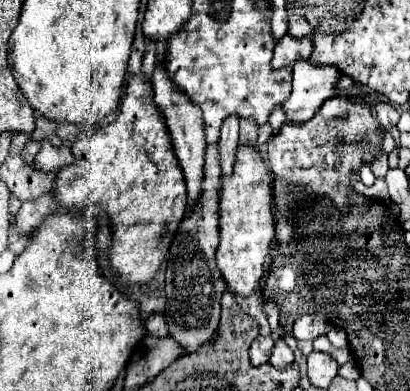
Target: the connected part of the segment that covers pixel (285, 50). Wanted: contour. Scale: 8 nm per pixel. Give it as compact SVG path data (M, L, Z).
M285 34L277 46L275 46L275 56L273 56L273 68L281 68L285 64L293 64L297 60L309 58L313 52L313 40L309 36L305 38L293 38Z

